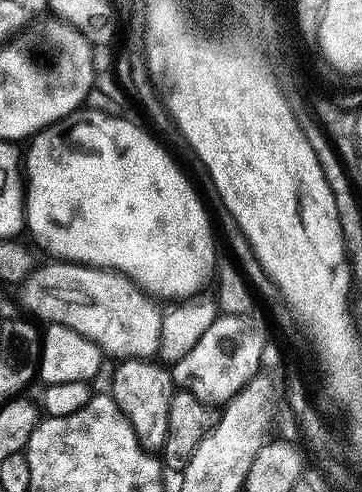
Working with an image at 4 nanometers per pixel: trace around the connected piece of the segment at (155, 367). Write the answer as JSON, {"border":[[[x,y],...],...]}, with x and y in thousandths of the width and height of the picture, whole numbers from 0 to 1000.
{"border":[[[348,728],[312,752],[307,807],[351,846],[384,902],[414,919],[439,919],[461,894],[461,843],[483,799],[483,778],[464,742],[409,728]]]}

